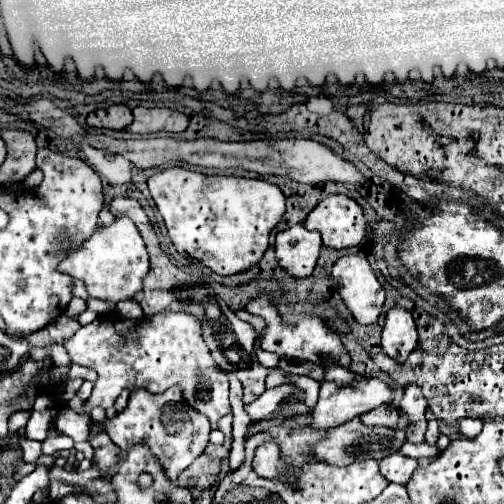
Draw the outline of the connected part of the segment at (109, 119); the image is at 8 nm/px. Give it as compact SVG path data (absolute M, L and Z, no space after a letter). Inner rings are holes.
M119 103L119 105L111 105L107 109L99 109L99 111L89 113L87 115L87 125L119 131L119 129L125 129L131 123L131 119L133 119L131 109L123 103Z

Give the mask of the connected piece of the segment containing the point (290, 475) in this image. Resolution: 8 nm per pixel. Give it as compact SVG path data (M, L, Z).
M269 439L255 449L255 457L253 457L251 467L263 479L283 481L283 483L297 483L295 469L283 459L281 447L275 439Z

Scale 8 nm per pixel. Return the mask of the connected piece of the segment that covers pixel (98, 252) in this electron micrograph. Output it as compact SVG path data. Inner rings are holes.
M127 217L115 219L111 225L99 227L79 251L69 253L61 263L59 269L75 279L81 279L87 287L89 299L101 299L119 303L129 299L133 293L143 289L143 279L149 273L149 255L145 241L135 227L135 223Z

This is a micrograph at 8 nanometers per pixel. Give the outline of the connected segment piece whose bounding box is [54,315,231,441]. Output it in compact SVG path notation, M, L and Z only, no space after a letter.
M153 315L143 321L115 321L113 317L101 317L93 323L81 327L71 339L65 339L65 349L71 357L71 363L91 367L97 371L99 379L95 381L93 393L84 404L84 414L63 405L55 418L55 428L71 435L73 441L89 439L91 419L90 410L95 406L113 407L115 397L123 389L145 387L151 393L163 393L173 383L183 387L187 403L191 403L199 413L209 417L212 429L227 413L229 405L229 381L225 373L215 371L215 361L201 337L201 321L191 319L191 315Z

